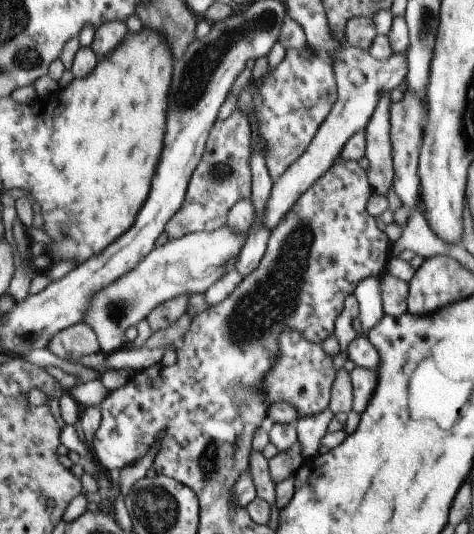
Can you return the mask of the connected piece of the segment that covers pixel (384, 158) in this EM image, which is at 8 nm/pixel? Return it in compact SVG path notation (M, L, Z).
M380 92L372 115L364 127L365 157L368 168L365 171L372 193L383 195L391 185L393 165L389 140L389 100L388 92Z

